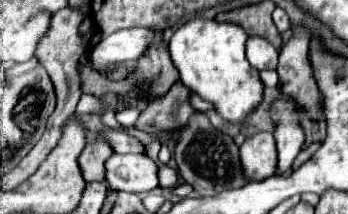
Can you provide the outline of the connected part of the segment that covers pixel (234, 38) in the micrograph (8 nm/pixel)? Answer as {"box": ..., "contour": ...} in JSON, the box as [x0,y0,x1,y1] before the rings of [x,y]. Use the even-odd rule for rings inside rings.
{"box":[169,18,265,124],"contour":[[[195,18],[181,26],[169,42],[169,54],[175,68],[179,70],[181,82],[191,92],[211,102],[217,116],[231,124],[247,120],[251,112],[263,102],[265,84],[245,56],[245,42],[247,34],[241,26],[203,18]]]}

